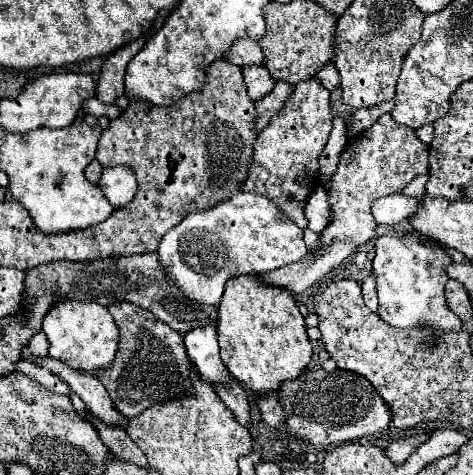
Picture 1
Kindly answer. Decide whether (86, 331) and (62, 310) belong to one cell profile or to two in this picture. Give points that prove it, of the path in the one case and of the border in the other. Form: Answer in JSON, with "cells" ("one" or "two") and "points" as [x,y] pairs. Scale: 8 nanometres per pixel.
{"cells":"one","points":[[81,333]]}

